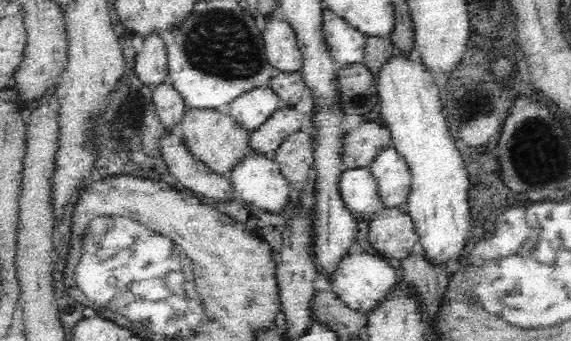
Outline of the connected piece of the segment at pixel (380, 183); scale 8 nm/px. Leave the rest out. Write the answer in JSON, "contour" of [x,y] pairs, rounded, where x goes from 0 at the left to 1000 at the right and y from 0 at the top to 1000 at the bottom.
{"contour":[[[690,431],[676,434],[646,481],[674,610],[709,607],[720,545],[720,504],[709,463]]]}

